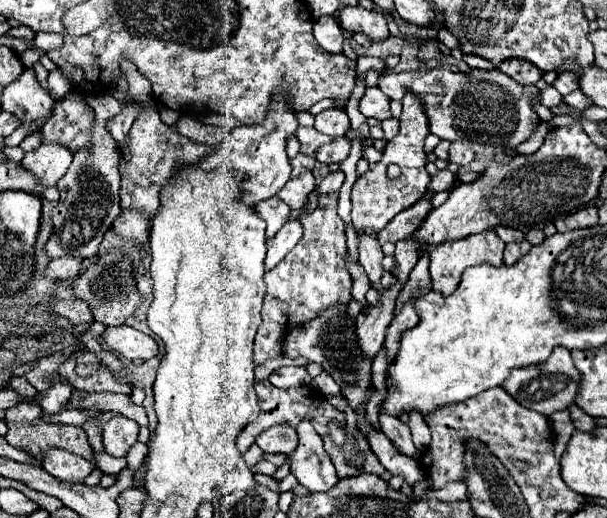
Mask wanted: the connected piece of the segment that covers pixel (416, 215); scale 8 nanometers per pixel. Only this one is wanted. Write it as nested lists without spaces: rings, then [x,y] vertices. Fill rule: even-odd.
[[[427,195],[425,199],[417,201],[413,207],[401,211],[401,215],[389,221],[389,225],[379,233],[379,243],[385,245],[385,243],[397,243],[401,239],[407,239],[421,225],[421,219],[425,219],[425,215],[431,209],[433,209],[431,195]]]

